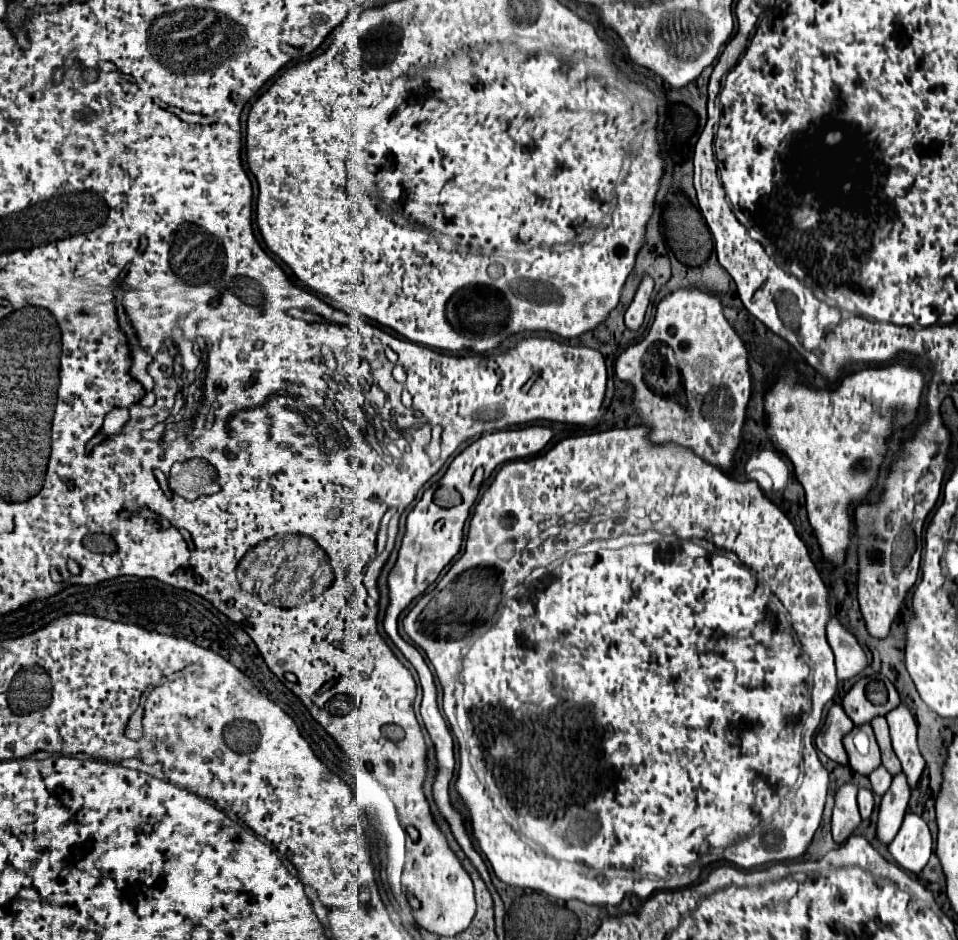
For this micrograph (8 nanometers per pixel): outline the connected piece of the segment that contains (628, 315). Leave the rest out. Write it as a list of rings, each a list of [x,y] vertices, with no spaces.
[[[645,275],[639,283],[639,289],[637,289],[629,309],[625,311],[625,325],[629,329],[639,329],[641,327],[647,305],[649,305],[649,299],[651,299],[651,291],[653,291],[653,279],[649,275]]]

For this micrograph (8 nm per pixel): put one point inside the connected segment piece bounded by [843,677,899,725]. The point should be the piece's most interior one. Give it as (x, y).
(857, 706)

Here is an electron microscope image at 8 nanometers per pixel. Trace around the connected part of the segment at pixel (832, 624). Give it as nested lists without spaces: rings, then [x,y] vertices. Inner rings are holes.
[[[831,617],[827,623],[827,641],[835,653],[839,679],[851,679],[867,667],[867,657],[861,645],[835,617]]]

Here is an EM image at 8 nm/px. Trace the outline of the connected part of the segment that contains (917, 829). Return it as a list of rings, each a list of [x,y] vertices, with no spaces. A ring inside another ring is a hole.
[[[907,813],[899,833],[889,845],[889,853],[905,871],[919,873],[927,865],[931,851],[933,839],[927,823],[919,815]]]

